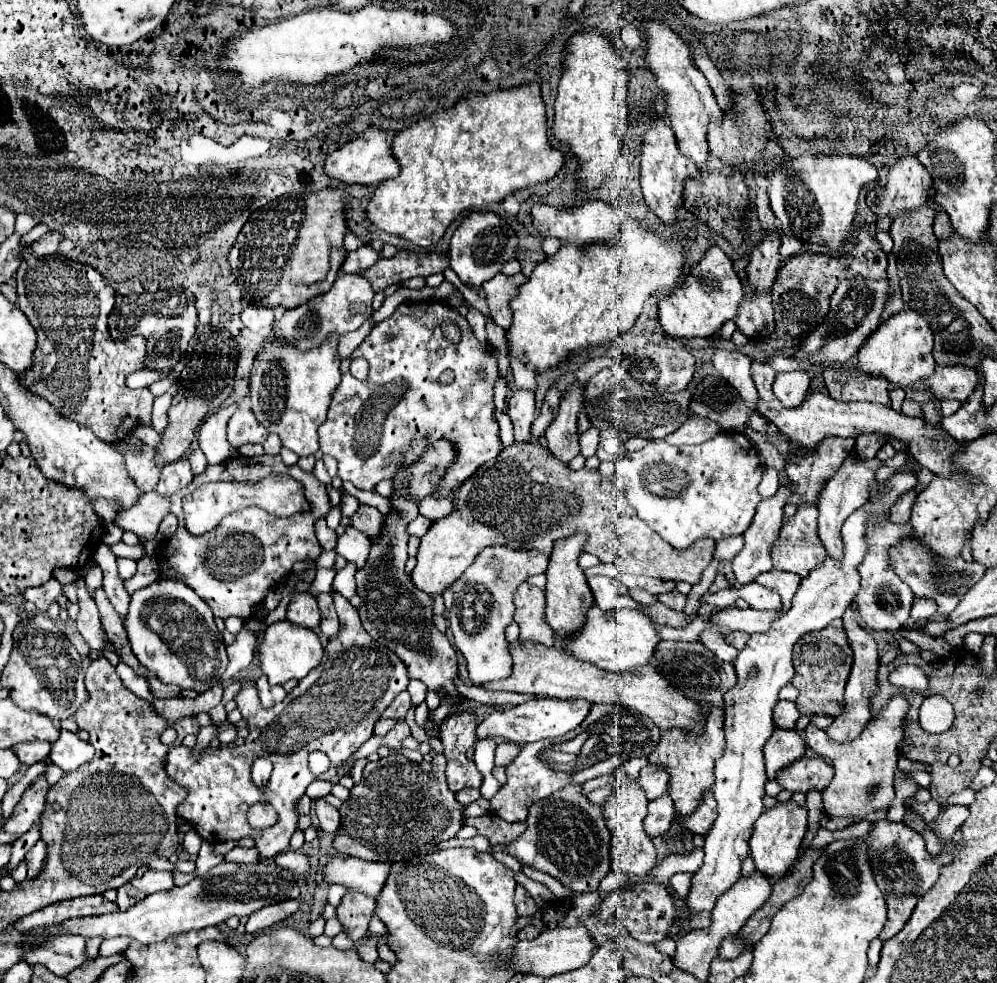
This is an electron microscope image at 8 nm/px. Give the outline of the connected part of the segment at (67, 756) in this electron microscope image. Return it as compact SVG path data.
M60 729L60 737L52 743L48 759L56 763L62 771L74 771L88 759L92 759L92 745L80 741L66 729Z

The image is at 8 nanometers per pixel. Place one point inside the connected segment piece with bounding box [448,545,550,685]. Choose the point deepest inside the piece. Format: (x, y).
(478, 626)

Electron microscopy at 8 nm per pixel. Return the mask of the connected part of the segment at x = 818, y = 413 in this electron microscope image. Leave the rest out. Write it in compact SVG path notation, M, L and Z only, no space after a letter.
M754 359L752 361L752 379L756 383L758 389L758 401L756 401L756 411L766 417L770 423L774 423L782 435L802 443L802 445L816 445L820 443L820 439L828 437L828 435L836 435L836 437L858 437L862 433L872 433L872 431L880 431L884 435L902 439L908 449L914 453L916 461L930 469L934 475L940 477L954 477L954 479L964 479L964 475L956 473L956 469L952 467L950 455L958 449L958 443L946 433L940 431L934 425L928 425L924 419L920 417L906 417L904 413L896 413L890 405L878 405L878 403L844 403L844 401L836 401L832 399L828 393L810 393L806 395L806 399L802 401L800 407L788 409L784 407L778 397L772 391L772 383L776 379L776 371L774 367L764 361L764 359Z

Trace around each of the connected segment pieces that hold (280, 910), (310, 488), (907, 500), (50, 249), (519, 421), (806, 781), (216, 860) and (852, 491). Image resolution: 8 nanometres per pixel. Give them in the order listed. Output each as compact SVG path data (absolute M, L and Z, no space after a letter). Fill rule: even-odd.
M292 899L292 901L282 901L282 903L274 903L274 905L268 905L260 911L256 911L254 915L250 915L248 923L246 923L246 933L258 933L262 929L268 929L284 919L288 919L290 915L294 915L298 911L298 901Z
M260 455L260 457L232 457L220 465L208 465L204 473L196 475L194 481L176 491L172 495L170 511L178 517L178 531L164 543L160 543L158 553L160 557L184 577L184 583L196 591L198 597L206 601L216 617L250 617L256 607L264 601L270 587L280 583L298 561L316 561L324 551L316 539L314 525L318 519L324 519L330 513L330 497L324 483L320 483L312 473L302 471L298 465L284 465L280 455ZM286 473L288 477L296 479L306 493L306 501L310 503L308 511L300 511L288 519L280 519L276 515L266 513L262 507L252 505L232 515L226 515L218 527L204 535L192 535L184 527L184 513L182 501L190 491L196 491L202 483L208 481L234 481L234 483L258 483L268 475Z
M908 491L908 493L900 495L900 499L896 501L896 505L894 505L892 511L890 511L892 523L908 525L908 527L910 527L910 511L912 511L912 505L914 505L914 501L916 501L916 495L918 495L918 493L914 493L914 491Z
M50 231L50 233L46 233L42 239L38 239L38 241L32 243L32 251L34 251L38 257L46 257L46 255L58 251L60 241L62 241L62 235L60 235L58 231Z
M516 389L508 399L506 413L514 423L514 437L516 441L530 441L530 425L536 419L534 415L534 393L528 389Z
M802 757L790 767L784 767L776 773L776 781L782 785L782 789L788 789L792 793L802 791L808 793L810 789L824 789L834 775L834 767L824 761L822 757Z
M203 841L203 843L196 860L195 871L199 877L203 877L210 869L224 861L224 856L213 852L213 844L209 844L208 841Z
M850 451L850 455L840 465L840 469L824 483L824 489L820 491L820 497L818 497L818 511L820 511L820 517L818 517L818 535L820 535L820 541L824 543L824 547L826 547L826 551L828 551L828 555L832 559L840 559L840 555L842 555L842 547L844 547L842 545L842 537L840 537L842 523L858 507L862 507L868 501L868 487L874 483L876 469L880 465L884 465L884 463L878 461L878 459L870 459L870 461L856 459L854 451Z

